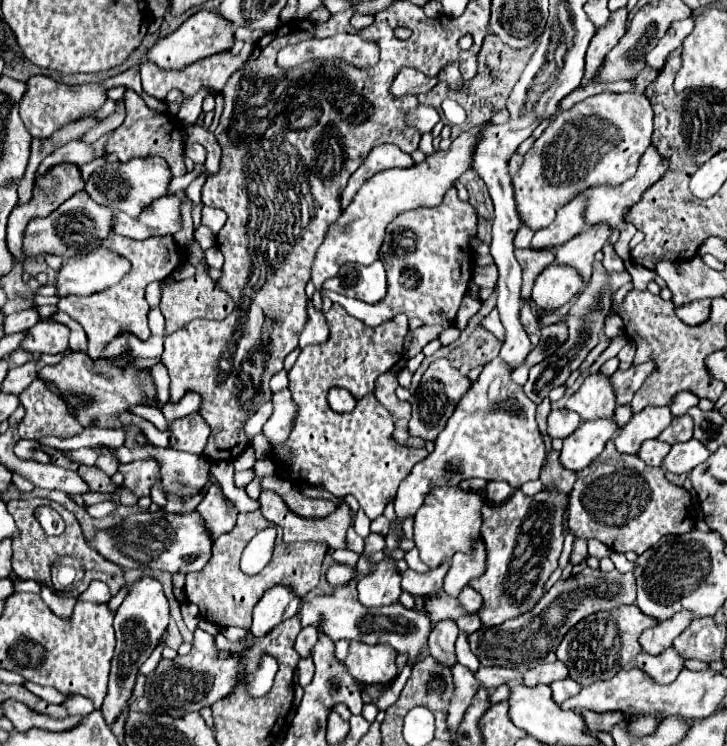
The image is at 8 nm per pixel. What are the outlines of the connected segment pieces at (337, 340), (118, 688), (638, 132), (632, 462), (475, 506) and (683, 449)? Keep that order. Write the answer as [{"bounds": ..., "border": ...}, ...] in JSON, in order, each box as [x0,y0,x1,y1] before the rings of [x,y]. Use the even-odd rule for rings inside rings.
[{"bounds":[269,304,427,520],"border":[[[333,304],[325,316],[327,316],[327,322],[331,328],[329,340],[325,344],[315,344],[315,346],[303,348],[301,356],[297,358],[297,362],[288,372],[288,388],[298,406],[297,420],[294,421],[293,430],[291,430],[287,442],[283,444],[283,448],[271,448],[269,458],[275,462],[279,478],[287,478],[295,486],[301,486],[301,484],[321,486],[323,484],[323,488],[327,492],[331,492],[333,496],[339,496],[339,498],[345,498],[347,494],[351,494],[357,498],[363,512],[371,520],[375,520],[377,516],[383,514],[389,500],[395,498],[399,484],[407,478],[411,468],[417,462],[425,460],[427,450],[397,446],[395,440],[391,440],[391,432],[393,432],[391,414],[337,414],[337,412],[333,412],[327,406],[327,390],[331,386],[339,386],[339,388],[361,388],[361,392],[373,392],[373,384],[375,384],[377,376],[391,370],[393,364],[399,362],[403,356],[403,338],[409,332],[407,316],[399,314],[393,320],[389,320],[387,324],[377,326],[377,328],[367,328],[361,320],[355,320],[353,316],[349,316],[339,304]],[[287,458],[297,462],[297,472],[291,476],[281,474],[281,470],[283,470],[281,460],[287,460]]]},{"bounds":[101,576,169,726],"border":[[[145,576],[145,578],[137,580],[135,584],[127,586],[127,596],[125,596],[123,604],[119,606],[119,610],[115,614],[115,622],[113,622],[115,636],[117,636],[117,648],[115,648],[115,656],[111,660],[109,692],[101,706],[101,714],[109,726],[115,722],[119,712],[127,710],[127,700],[131,698],[137,670],[151,656],[153,648],[161,642],[161,638],[167,630],[167,624],[169,624],[169,604],[165,602],[165,594],[163,594],[159,580]]]},{"bounds":[513,92,653,232],"border":[[[603,92],[583,102],[577,102],[573,108],[565,112],[559,112],[559,116],[535,140],[533,148],[525,154],[521,168],[513,176],[513,192],[521,222],[529,226],[533,232],[537,232],[549,226],[555,220],[557,208],[571,202],[579,192],[593,186],[619,186],[621,182],[631,178],[635,174],[639,158],[651,144],[651,132],[653,132],[653,108],[649,100],[639,92],[627,92],[627,94]],[[575,118],[581,118],[579,128],[575,128],[573,124]]]},{"bounds":[569,440,695,556],"border":[[[609,440],[605,444],[605,450],[585,468],[577,474],[577,480],[573,484],[573,490],[569,494],[569,528],[575,538],[585,540],[599,540],[613,552],[629,552],[633,550],[637,556],[643,554],[651,544],[661,540],[663,536],[681,536],[695,528],[695,522],[691,518],[693,514],[693,502],[687,490],[681,486],[671,484],[665,478],[665,472],[661,468],[647,468],[643,460],[637,456],[619,456],[615,452],[615,444]]]},{"bounds":[415,486,485,568],"border":[[[459,486],[455,488],[435,488],[415,514],[415,546],[419,550],[419,558],[429,566],[437,568],[443,560],[449,560],[455,552],[467,552],[471,548],[471,540],[479,538],[479,510],[485,504],[481,494],[463,492]]]},{"bounds":[663,440,709,474],"border":[[[689,440],[683,444],[675,444],[667,458],[663,460],[663,468],[673,474],[689,474],[691,468],[703,464],[709,458],[709,450],[703,448],[697,440]]]}]

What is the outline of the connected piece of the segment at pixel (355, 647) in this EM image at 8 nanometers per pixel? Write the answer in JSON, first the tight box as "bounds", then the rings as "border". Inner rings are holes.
{"bounds":[343,642,399,684],"border":[[[349,642],[349,654],[347,658],[343,660],[347,672],[359,680],[361,684],[391,684],[395,682],[395,678],[399,676],[399,670],[397,670],[397,664],[395,664],[395,658],[397,658],[397,652],[395,648],[391,648],[389,644],[363,644],[363,642]]]}

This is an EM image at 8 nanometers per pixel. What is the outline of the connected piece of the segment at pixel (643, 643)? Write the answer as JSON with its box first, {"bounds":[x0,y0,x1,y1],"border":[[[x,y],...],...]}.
{"bounds":[639,612,691,656],"border":[[[677,612],[663,624],[657,624],[657,626],[645,630],[639,636],[641,650],[651,656],[665,652],[673,644],[673,640],[687,628],[687,624],[691,624],[691,616],[687,616],[687,612]]]}

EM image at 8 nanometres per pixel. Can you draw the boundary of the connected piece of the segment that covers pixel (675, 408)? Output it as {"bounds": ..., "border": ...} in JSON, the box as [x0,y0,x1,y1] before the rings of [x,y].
{"bounds":[669,392,699,416],"border":[[[679,392],[675,394],[675,398],[671,400],[669,408],[671,408],[671,414],[673,416],[681,416],[687,408],[692,408],[699,404],[699,398],[695,398],[692,392]]]}

